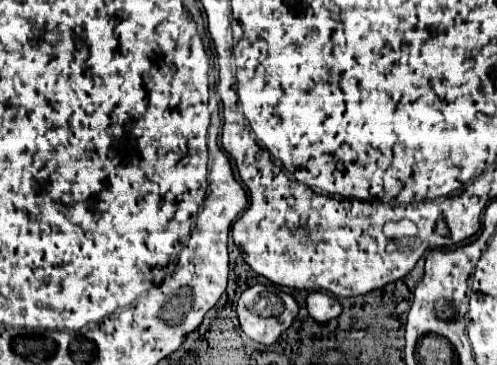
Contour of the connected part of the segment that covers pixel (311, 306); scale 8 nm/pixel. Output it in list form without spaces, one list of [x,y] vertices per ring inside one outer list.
[[[309,292],[307,310],[309,310],[311,318],[315,318],[317,322],[329,322],[331,318],[341,314],[339,302],[323,292]]]

